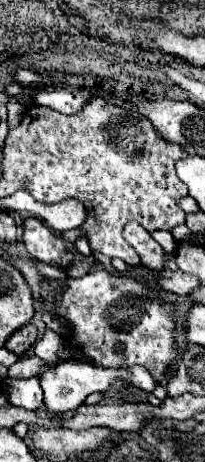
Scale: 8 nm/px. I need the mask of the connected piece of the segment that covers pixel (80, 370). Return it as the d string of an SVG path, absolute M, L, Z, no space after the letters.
M63 361L55 367L47 367L47 371L43 371L43 375L37 375L37 379L39 379L43 395L45 395L45 407L49 409L49 413L53 413L57 417L65 415L67 411L75 411L75 407L79 407L89 393L107 391L107 387L115 379L127 381L133 387L143 389L147 393L151 393L157 385L157 381L151 377L151 373L145 371L145 367L139 367L139 365L133 365L129 369L105 369L105 367L93 365L93 363L83 363L83 361Z

